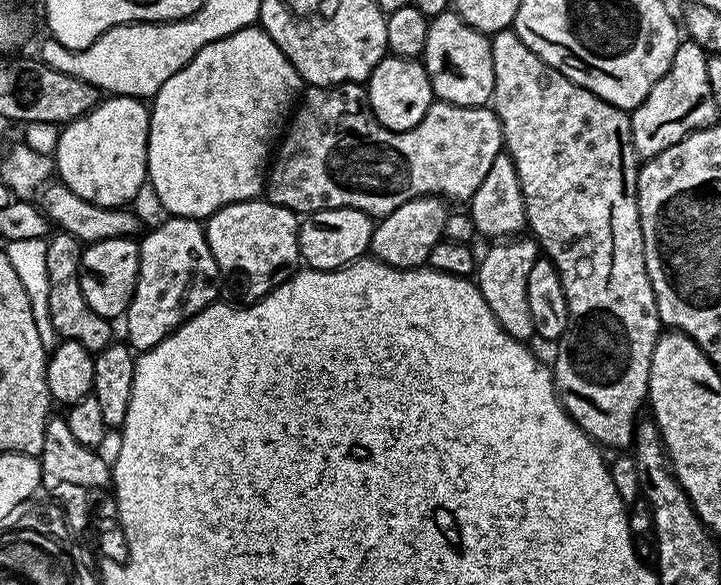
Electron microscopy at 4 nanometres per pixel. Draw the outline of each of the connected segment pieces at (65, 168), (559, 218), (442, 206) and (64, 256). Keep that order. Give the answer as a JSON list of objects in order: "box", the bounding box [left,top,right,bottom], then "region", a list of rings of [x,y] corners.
[{"box":[54,95,149,209],"region":[[[109,95],[94,110],[63,125],[54,153],[59,183],[98,207],[123,209],[131,205],[148,179],[149,115],[149,105],[143,99]]]},{"box":[490,30,662,450],"region":[[[505,30],[495,33],[491,37],[491,41],[492,57],[494,58],[494,90],[490,106],[498,114],[504,135],[504,148],[508,157],[514,162],[514,170],[518,170],[518,182],[522,186],[522,198],[528,215],[526,224],[530,232],[532,228],[531,235],[534,237],[539,251],[554,262],[554,266],[562,278],[562,290],[566,294],[569,317],[573,321],[581,320],[584,323],[569,323],[567,330],[558,341],[560,349],[556,352],[556,364],[554,363],[556,394],[560,397],[560,404],[570,414],[572,421],[588,437],[605,449],[620,448],[616,450],[624,450],[632,443],[632,434],[636,430],[638,417],[641,415],[641,413],[639,414],[640,407],[642,409],[645,407],[648,398],[650,358],[654,354],[656,339],[662,331],[656,295],[650,278],[646,274],[646,262],[644,261],[644,239],[640,229],[638,198],[636,197],[638,157],[632,141],[632,121],[625,109],[616,108],[610,102],[598,98],[590,90],[586,90],[575,84],[570,78],[566,78],[566,74],[554,70],[554,66],[542,62],[542,58],[538,58],[538,54],[534,54],[534,50],[530,50],[530,46],[526,46],[526,42],[522,42],[522,38],[518,38],[516,31]]]},{"box":[371,196,450,268],"region":[[[419,196],[383,217],[373,227],[371,255],[391,268],[418,268],[427,265],[430,250],[444,235],[450,208],[441,197]]]},{"box":[46,230,113,353],"region":[[[61,230],[56,234],[56,237],[53,235],[48,240],[48,249],[46,250],[46,274],[50,277],[50,318],[54,322],[54,330],[57,337],[73,340],[86,346],[88,352],[98,353],[106,345],[113,343],[113,321],[107,316],[99,316],[88,305],[82,294],[80,285],[81,242],[70,233]]]}]

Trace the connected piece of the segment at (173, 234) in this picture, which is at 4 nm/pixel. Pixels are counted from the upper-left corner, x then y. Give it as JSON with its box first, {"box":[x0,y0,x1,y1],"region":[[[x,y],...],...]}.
{"box":[126,216,220,350],"region":[[[172,216],[161,228],[156,228],[145,240],[139,241],[140,269],[136,279],[136,289],[132,300],[128,303],[126,321],[128,320],[127,343],[136,350],[153,348],[162,342],[174,329],[181,328],[191,316],[196,316],[209,304],[217,303],[216,280],[220,276],[218,266],[214,262],[214,254],[210,254],[208,240],[204,236],[201,221],[186,216]]]}

